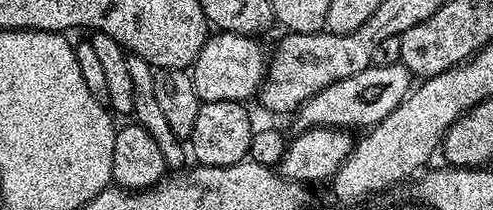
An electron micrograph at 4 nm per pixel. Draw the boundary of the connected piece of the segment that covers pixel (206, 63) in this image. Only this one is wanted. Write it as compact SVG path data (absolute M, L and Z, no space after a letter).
M216 32L208 36L189 72L200 102L238 101L247 103L258 94L267 71L268 54L254 36L245 33Z

